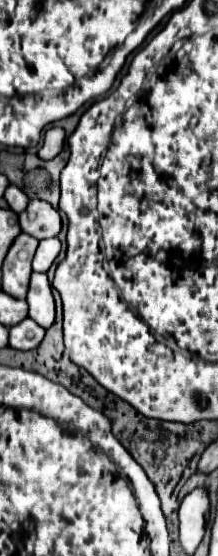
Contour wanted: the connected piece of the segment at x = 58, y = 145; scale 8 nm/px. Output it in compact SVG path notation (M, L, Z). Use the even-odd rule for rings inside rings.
M51 127L51 129L47 129L43 147L39 149L39 157L41 157L41 159L53 159L55 155L61 153L63 143L65 143L65 131L63 131L61 127Z

